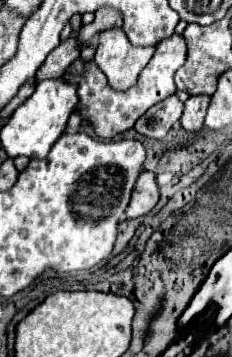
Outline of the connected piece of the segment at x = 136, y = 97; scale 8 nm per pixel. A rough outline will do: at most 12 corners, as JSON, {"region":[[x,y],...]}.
{"region":[[184,37],[156,45],[134,87],[116,91],[84,61],[76,111],[100,139],[128,129],[176,91]]}

